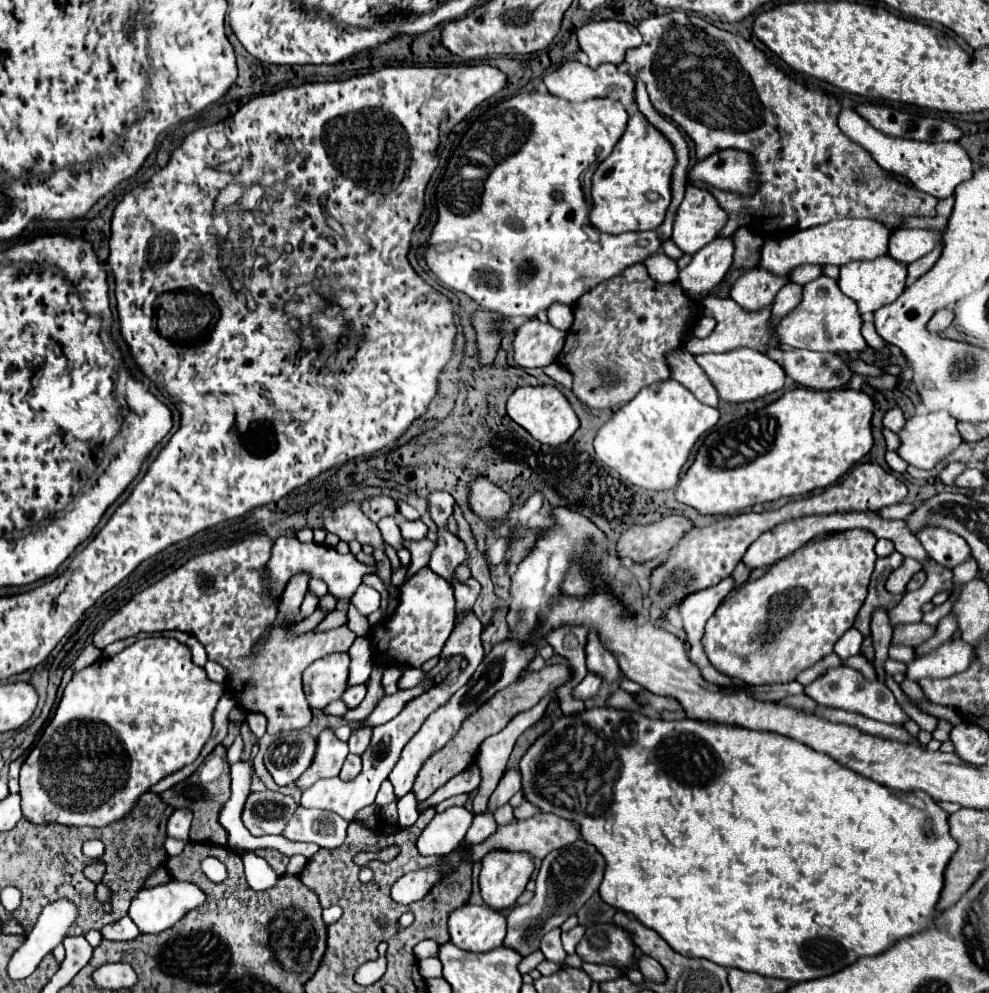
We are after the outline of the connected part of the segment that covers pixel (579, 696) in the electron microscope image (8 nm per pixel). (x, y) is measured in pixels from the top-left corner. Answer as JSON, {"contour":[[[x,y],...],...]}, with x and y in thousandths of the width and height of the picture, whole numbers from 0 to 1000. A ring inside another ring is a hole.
{"contour":[[[595,677],[593,683],[590,683],[586,689],[582,689],[582,693],[578,695],[578,701],[580,701],[582,705],[597,705],[597,703],[601,703],[601,701],[605,699],[607,689],[609,689],[607,681]]]}

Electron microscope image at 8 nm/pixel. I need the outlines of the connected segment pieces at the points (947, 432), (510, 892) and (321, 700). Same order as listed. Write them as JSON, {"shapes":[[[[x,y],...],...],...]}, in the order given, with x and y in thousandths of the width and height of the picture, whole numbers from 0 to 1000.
{"shapes":[[[[938,415],[938,417],[926,417],[920,421],[912,435],[908,435],[912,449],[908,451],[908,457],[922,469],[942,473],[950,463],[954,463],[959,457],[963,457],[975,443],[969,435],[969,423],[963,421],[959,415]]],[[[495,856],[487,864],[485,896],[493,912],[508,916],[522,908],[540,878],[540,866],[534,858]]],[[[342,657],[320,665],[307,677],[307,697],[315,713],[330,713],[352,693],[354,659]]]]}

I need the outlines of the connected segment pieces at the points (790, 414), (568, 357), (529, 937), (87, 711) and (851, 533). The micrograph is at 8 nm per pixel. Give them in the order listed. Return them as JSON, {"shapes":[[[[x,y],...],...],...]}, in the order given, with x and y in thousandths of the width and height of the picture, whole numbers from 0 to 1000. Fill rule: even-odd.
{"shapes":[[[[797,393],[779,409],[720,433],[706,453],[702,467],[688,483],[684,504],[704,512],[708,518],[744,518],[766,506],[779,506],[791,499],[811,499],[821,493],[835,491],[849,483],[866,465],[872,463],[872,459],[880,455],[884,447],[882,419],[884,403],[872,393]]],[[[641,266],[627,278],[607,284],[580,306],[580,326],[574,332],[570,352],[562,365],[568,371],[574,371],[578,377],[578,395],[588,407],[603,413],[627,411],[637,405],[651,389],[673,383],[677,379],[675,356],[692,348],[692,340],[704,326],[706,318],[708,306],[702,304],[686,284],[663,286],[651,266]],[[611,381],[617,381],[617,387],[611,387]]],[[[584,844],[580,850],[570,852],[562,858],[556,858],[548,866],[548,876],[544,878],[542,884],[540,904],[530,912],[522,912],[512,922],[514,941],[510,951],[522,955],[524,959],[528,959],[528,963],[534,963],[536,959],[544,957],[546,945],[558,935],[566,933],[574,922],[582,920],[582,916],[588,914],[590,908],[605,896],[611,882],[611,874],[613,874],[611,862],[590,844]]],[[[154,640],[135,647],[121,659],[99,665],[75,679],[67,691],[55,723],[44,733],[40,745],[28,759],[20,775],[22,818],[32,830],[65,830],[105,834],[127,824],[144,800],[148,800],[164,783],[194,769],[216,733],[216,715],[224,703],[224,689],[214,687],[204,671],[194,667],[194,657],[188,649],[176,642]],[[75,779],[99,781],[99,794],[87,798],[73,794],[67,802],[67,790],[75,790]]],[[[853,534],[835,544],[817,548],[797,562],[785,566],[770,582],[750,590],[744,600],[726,610],[720,622],[714,626],[710,651],[720,671],[758,691],[768,689],[795,689],[805,681],[843,657],[847,642],[863,630],[863,624],[878,600],[880,580],[886,568],[886,540],[878,534]]]]}

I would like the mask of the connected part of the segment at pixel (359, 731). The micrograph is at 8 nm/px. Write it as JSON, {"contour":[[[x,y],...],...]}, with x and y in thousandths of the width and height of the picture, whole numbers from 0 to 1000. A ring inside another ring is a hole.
{"contour":[[[360,733],[352,745],[352,751],[354,751],[354,757],[358,759],[368,759],[372,753],[374,753],[374,745],[376,745],[376,733]]]}

